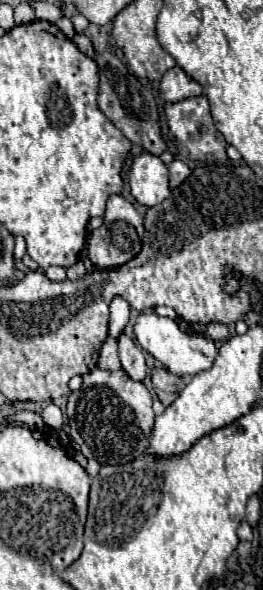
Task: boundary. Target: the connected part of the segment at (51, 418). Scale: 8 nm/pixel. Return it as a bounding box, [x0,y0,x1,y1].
[43,403,63,429]

